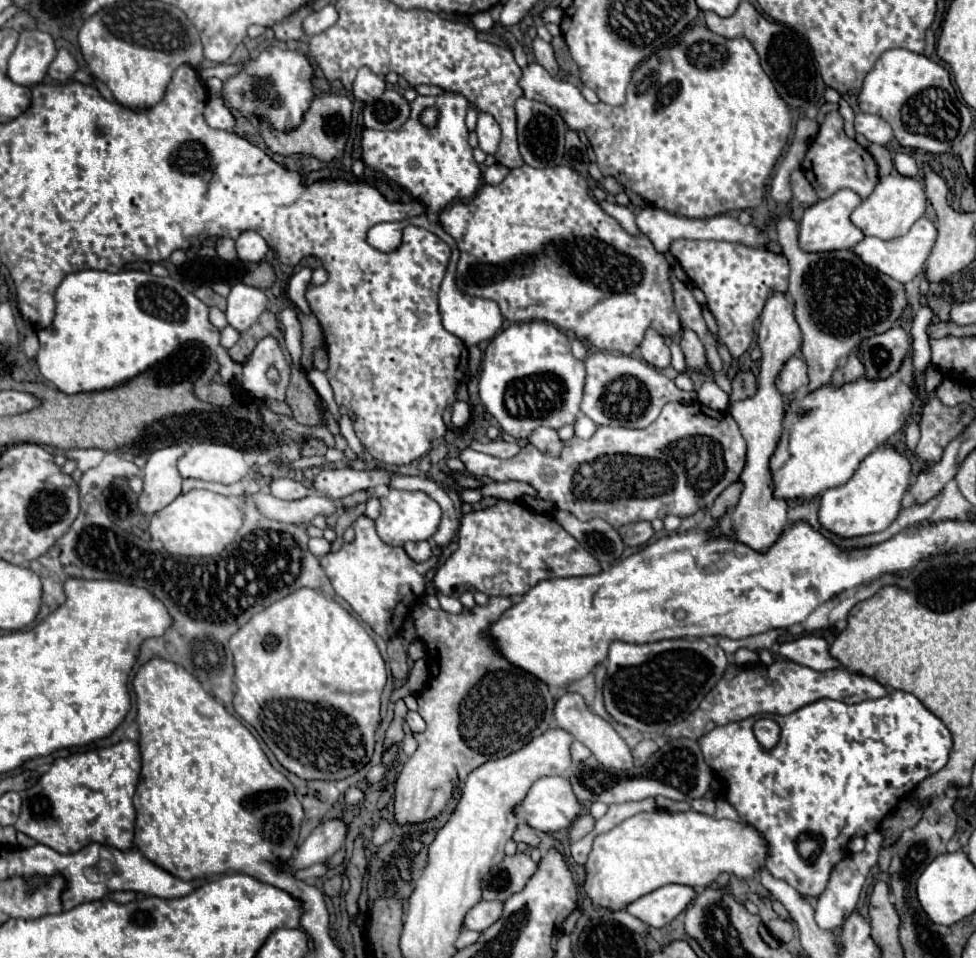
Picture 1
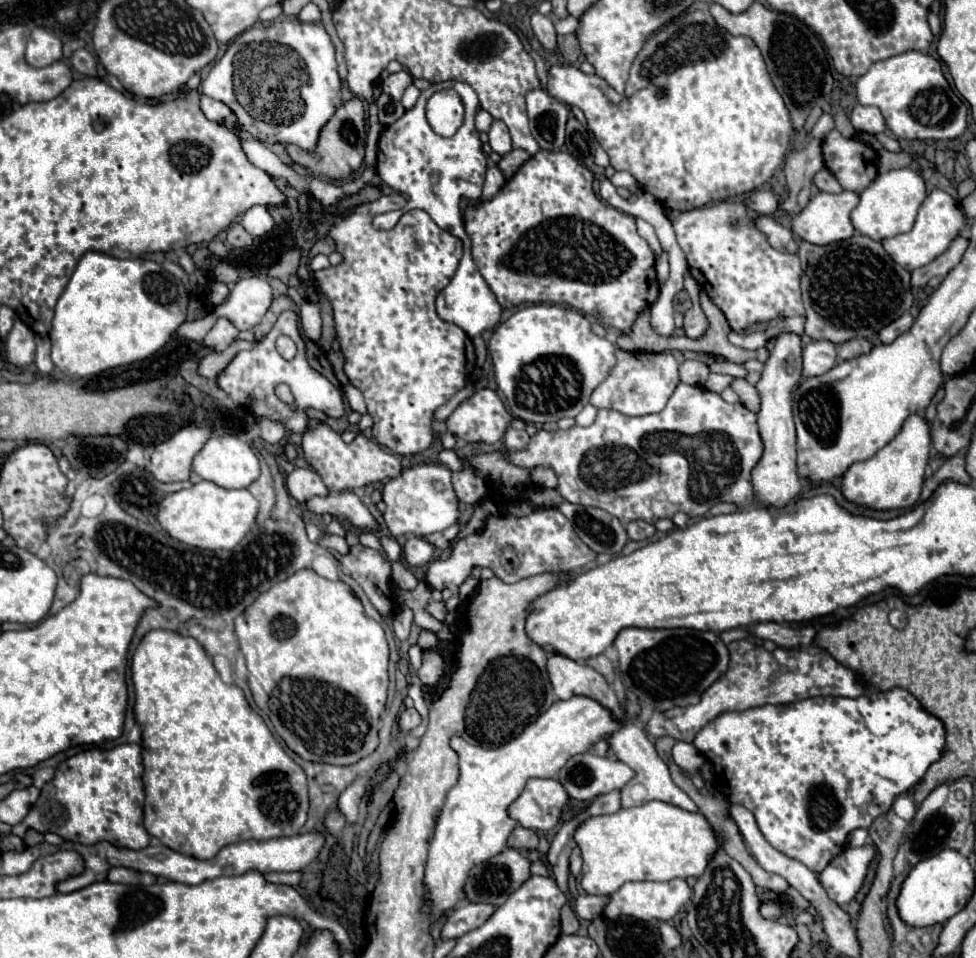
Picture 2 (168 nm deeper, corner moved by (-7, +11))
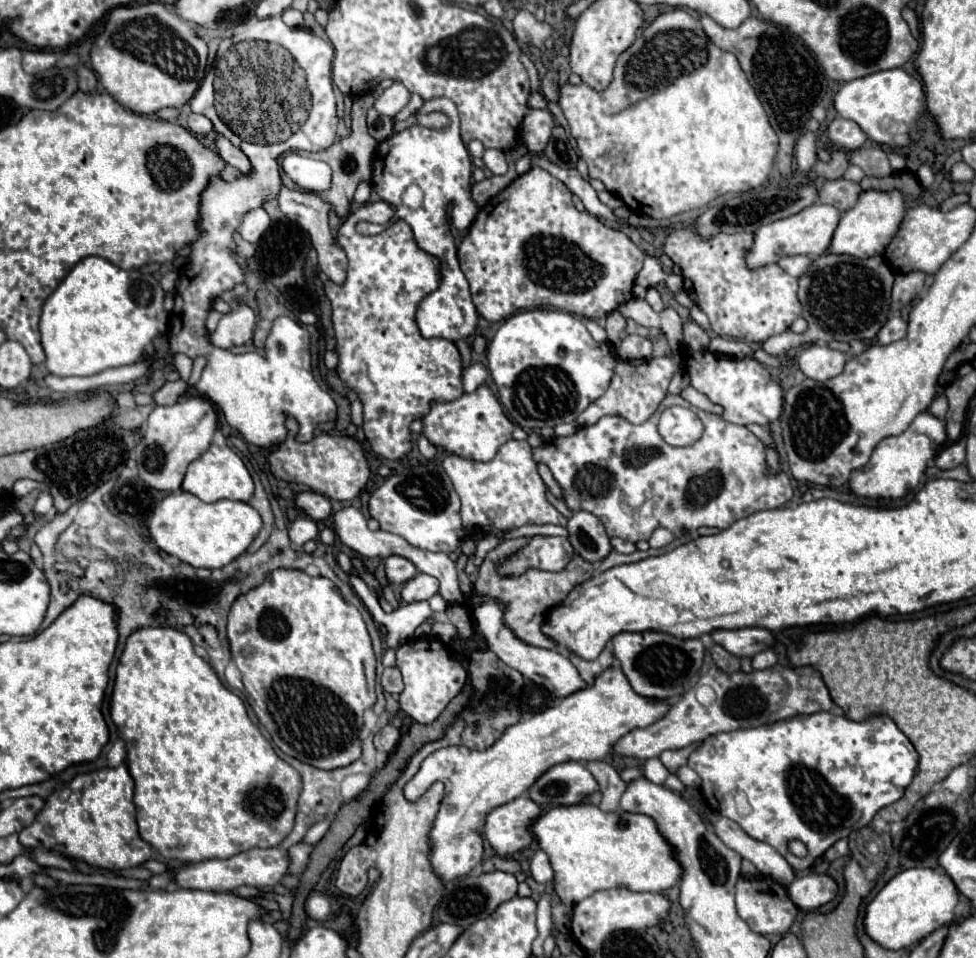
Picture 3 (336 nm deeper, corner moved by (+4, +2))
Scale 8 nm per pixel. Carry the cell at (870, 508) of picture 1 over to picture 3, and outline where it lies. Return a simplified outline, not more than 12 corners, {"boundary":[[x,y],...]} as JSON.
{"boundary":[[923,411],[885,437],[851,473],[851,491],[901,499],[947,443],[945,421]]}

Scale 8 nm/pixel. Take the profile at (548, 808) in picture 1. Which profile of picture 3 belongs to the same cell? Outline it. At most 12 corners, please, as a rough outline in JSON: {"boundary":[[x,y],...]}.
{"boundary":[[525,795],[495,807],[483,835],[499,857],[533,841],[541,807]]}

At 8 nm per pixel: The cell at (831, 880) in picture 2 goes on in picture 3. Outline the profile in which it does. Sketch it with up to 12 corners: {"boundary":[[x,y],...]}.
{"boundary":[[805,875],[789,885],[801,909],[817,909],[837,893],[829,875]]}

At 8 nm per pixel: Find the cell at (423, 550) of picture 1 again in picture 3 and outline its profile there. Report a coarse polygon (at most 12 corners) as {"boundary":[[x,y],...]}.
{"boundary":[[399,555],[385,559],[391,583],[407,583],[417,567]]}

